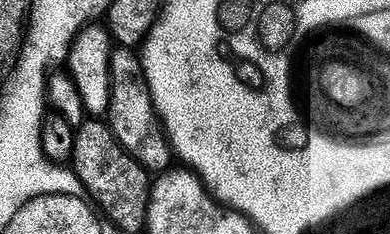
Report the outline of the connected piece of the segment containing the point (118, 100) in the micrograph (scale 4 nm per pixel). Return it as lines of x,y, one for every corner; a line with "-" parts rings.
116,46
111,52
111,104
106,118
117,141
147,172
162,173
172,166
173,148
143,75
143,60
130,47

